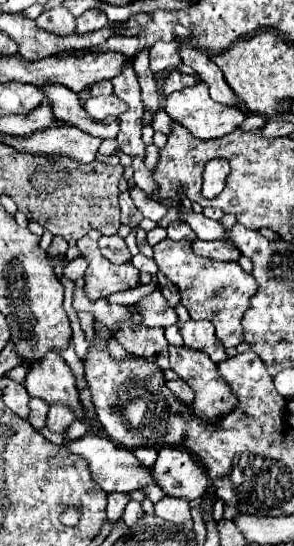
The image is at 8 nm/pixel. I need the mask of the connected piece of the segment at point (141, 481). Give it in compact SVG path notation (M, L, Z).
M86 435L82 439L76 439L76 441L68 441L66 443L68 451L74 453L74 455L80 455L84 459L88 459L90 463L90 473L92 473L92 479L98 481L98 485L106 491L106 493L132 493L136 489L142 489L142 487L148 487L148 485L156 485L154 479L150 479L150 467L144 467L132 451L126 451L122 447L118 447L116 443L112 443L110 439L104 439L104 437L98 437L98 435Z

